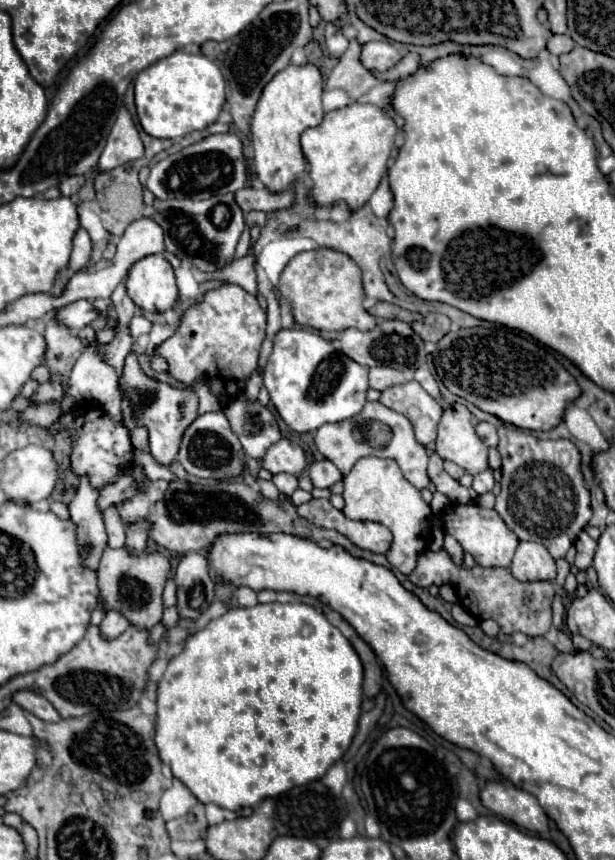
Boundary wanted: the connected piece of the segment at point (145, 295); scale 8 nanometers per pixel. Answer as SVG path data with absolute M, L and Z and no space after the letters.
M160 253L136 261L130 267L124 285L130 299L148 313L166 311L178 299L172 265Z

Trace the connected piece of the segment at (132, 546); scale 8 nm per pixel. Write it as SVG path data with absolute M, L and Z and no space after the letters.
M140 521L140 523L128 527L128 531L126 531L126 547L130 551L136 551L136 553L144 551L146 539L148 539L148 527L150 527L148 521Z

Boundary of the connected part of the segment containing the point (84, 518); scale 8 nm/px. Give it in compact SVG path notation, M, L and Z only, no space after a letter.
M80 479L78 491L70 501L70 519L76 525L76 541L82 553L82 565L90 571L98 571L100 557L106 549L106 531L102 515L96 509L98 491L90 487L88 479Z

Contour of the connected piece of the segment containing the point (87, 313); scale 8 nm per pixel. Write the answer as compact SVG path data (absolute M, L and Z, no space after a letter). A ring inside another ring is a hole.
M80 299L76 303L70 303L68 307L62 307L58 313L56 313L56 321L64 327L68 327L70 331L80 331L82 327L90 325L94 319L98 317L96 309L92 307L90 301L86 299Z

